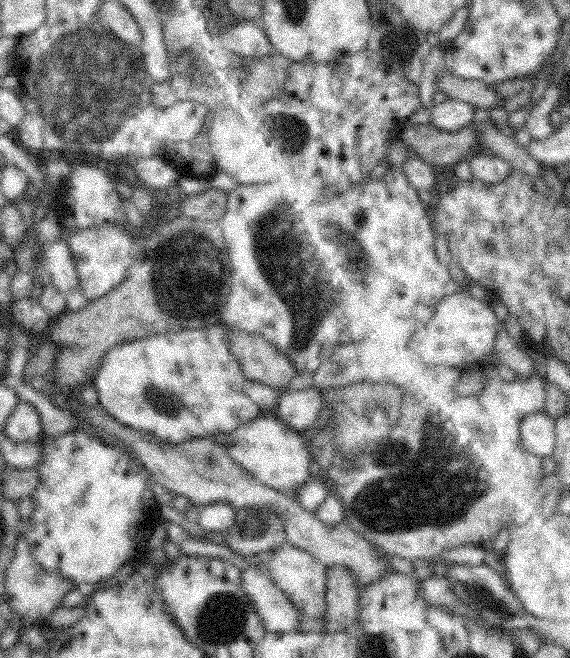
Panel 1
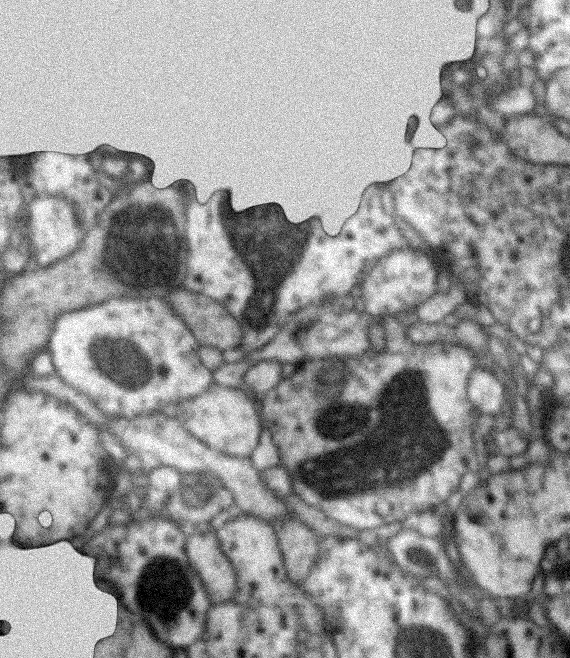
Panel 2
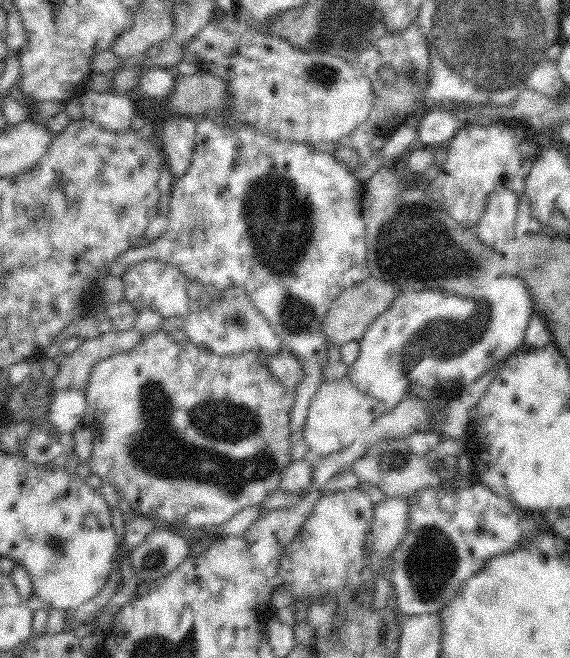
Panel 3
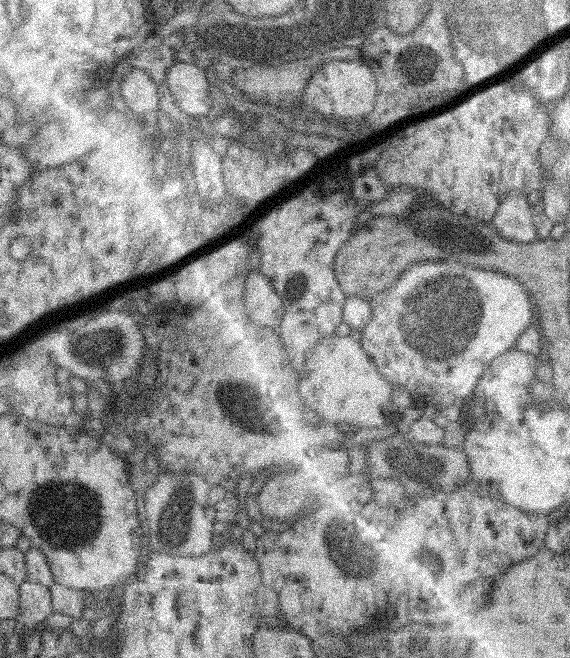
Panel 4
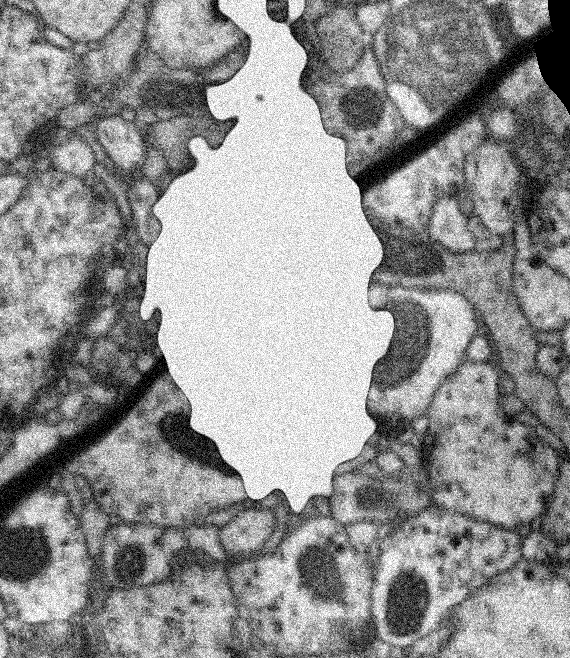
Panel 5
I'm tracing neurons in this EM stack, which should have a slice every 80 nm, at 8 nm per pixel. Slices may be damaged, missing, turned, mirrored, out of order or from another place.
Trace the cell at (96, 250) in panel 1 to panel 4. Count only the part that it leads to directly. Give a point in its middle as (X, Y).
(515, 220)

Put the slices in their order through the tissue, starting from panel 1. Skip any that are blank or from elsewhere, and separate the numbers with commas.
1, 2, 3, 5, 4

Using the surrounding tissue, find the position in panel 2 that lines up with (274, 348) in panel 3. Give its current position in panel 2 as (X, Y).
(282, 348)

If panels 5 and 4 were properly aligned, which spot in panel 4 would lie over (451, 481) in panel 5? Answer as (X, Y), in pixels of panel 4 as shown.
(481, 460)

